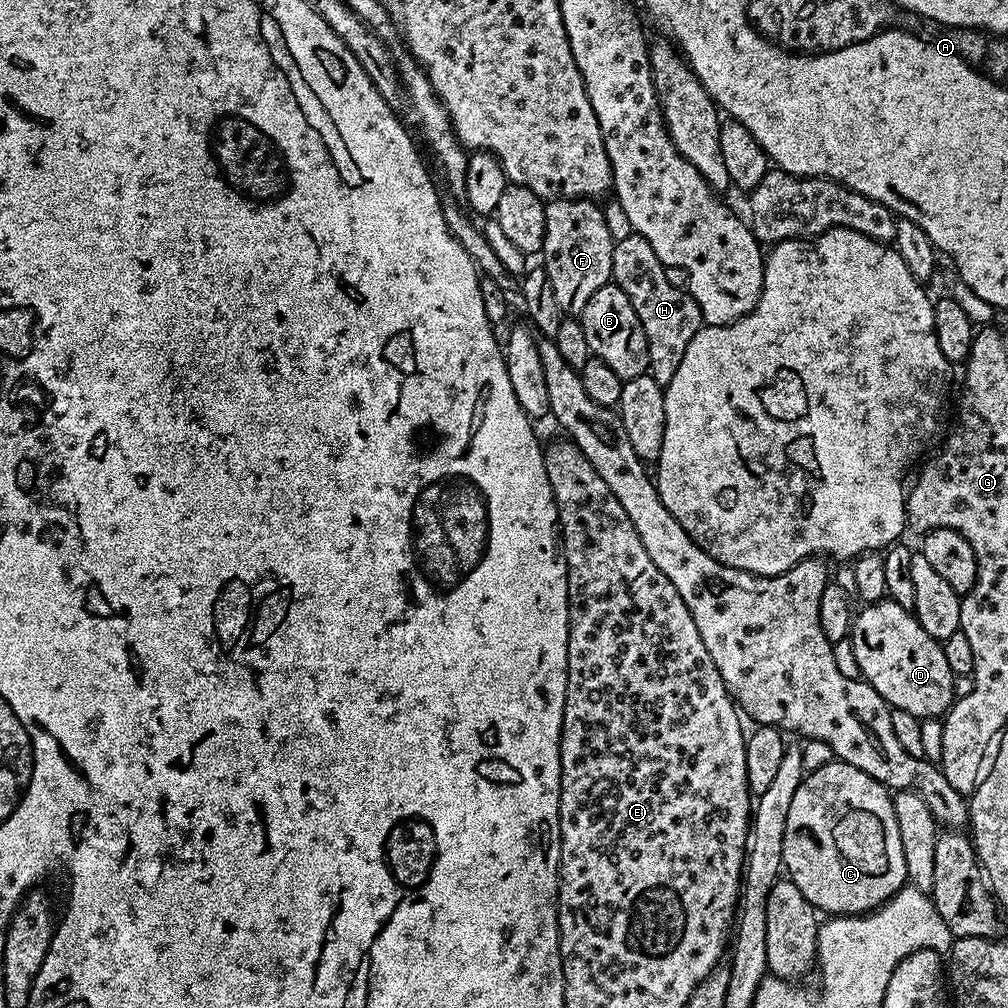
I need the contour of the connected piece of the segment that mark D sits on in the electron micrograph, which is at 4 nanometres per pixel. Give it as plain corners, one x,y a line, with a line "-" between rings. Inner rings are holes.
887,598
861,607
852,621
850,639
854,658
858,658
860,676
892,708
925,717
943,717
954,703
953,675
946,666
941,641
930,638
920,628
909,609

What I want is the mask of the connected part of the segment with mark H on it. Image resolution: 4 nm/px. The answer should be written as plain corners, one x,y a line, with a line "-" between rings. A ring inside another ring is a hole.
635,234
615,241
612,245
612,279
630,298
630,306
634,306
634,314
638,314
638,322
642,322
642,330
648,343
648,372
659,384
669,385
682,362
682,354
686,354
686,346
700,333
704,324
704,316
700,307
692,301
683,287
672,284
669,269
650,250
650,242

